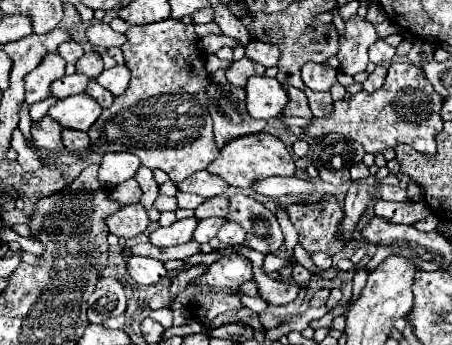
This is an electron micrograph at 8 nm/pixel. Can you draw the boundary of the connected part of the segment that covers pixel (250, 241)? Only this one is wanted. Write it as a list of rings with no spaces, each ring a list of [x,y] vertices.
[[[245,195],[231,197],[231,209],[227,219],[239,223],[245,229],[247,235],[243,245],[263,255],[275,253],[285,243],[275,213],[271,213],[265,205],[251,197]]]

